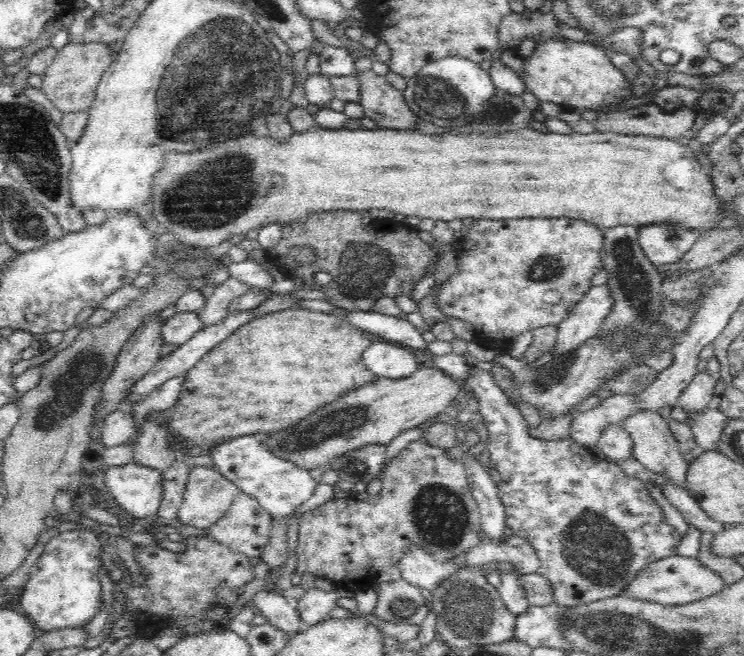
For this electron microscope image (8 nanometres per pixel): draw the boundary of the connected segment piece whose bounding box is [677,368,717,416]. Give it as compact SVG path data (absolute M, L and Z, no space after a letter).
M708 369L696 371L692 382L683 390L677 405L687 412L688 416L700 409L707 411L708 402L714 396L716 378Z

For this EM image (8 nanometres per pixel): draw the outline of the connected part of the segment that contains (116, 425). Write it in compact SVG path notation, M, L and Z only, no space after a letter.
M125 407L116 409L101 424L99 440L105 447L124 444L135 432L133 415Z

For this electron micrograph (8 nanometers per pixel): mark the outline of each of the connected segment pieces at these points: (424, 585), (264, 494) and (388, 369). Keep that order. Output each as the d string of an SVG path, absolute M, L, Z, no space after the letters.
M411 545L397 566L404 581L430 593L446 577L458 570L455 559L440 561L418 545Z
M254 434L228 439L215 444L210 455L216 470L224 478L231 480L240 492L253 496L272 517L290 517L300 504L304 504L312 496L316 482L310 471L270 453L268 447L264 446L265 438L264 434Z
M372 343L362 354L362 366L372 374L386 379L404 379L419 367L415 352L400 344Z

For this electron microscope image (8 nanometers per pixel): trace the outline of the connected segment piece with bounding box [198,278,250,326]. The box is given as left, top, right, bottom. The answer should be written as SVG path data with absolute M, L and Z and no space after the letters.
M229 278L219 284L212 295L206 299L206 304L198 311L203 326L212 326L212 324L222 322L229 315L231 300L249 290L250 284L244 284L235 278Z

